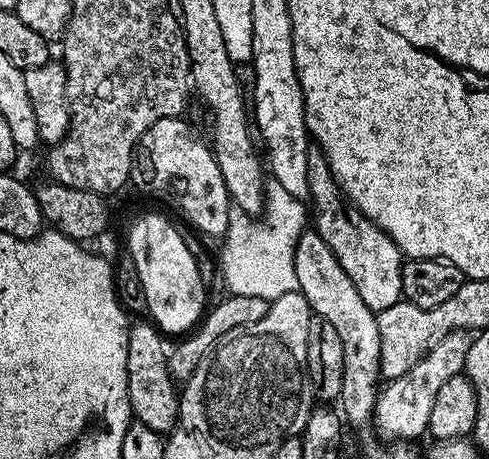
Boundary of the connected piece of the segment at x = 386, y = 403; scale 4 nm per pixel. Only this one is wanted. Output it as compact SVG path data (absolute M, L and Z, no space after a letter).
M453 331L443 337L431 353L425 354L398 379L390 379L384 384L377 398L375 424L389 441L411 441L428 430L432 406L440 386L451 377L464 372L467 352L472 343L472 336L465 331Z

